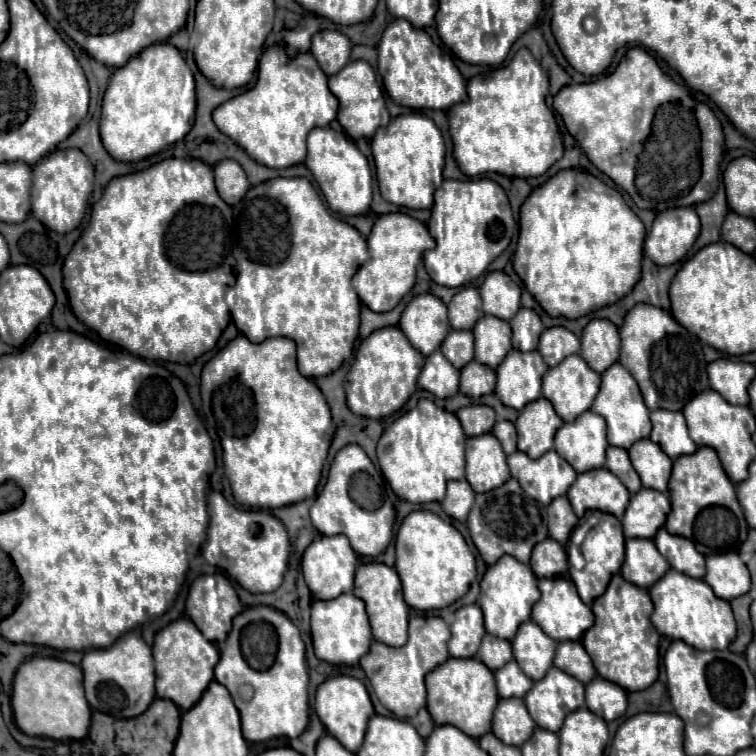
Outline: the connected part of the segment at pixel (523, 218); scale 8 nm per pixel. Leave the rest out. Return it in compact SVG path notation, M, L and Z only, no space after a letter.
M561 170L549 182L535 188L521 206L519 242L513 256L513 268L547 314L579 318L613 304L631 292L641 276L643 238L643 222L615 188L585 170Z

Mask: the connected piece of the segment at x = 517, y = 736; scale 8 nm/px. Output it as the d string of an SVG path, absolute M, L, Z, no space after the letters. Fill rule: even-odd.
M511 698L511 700L499 700L493 716L493 732L503 740L505 744L521 746L533 732L535 722L531 720L523 698Z

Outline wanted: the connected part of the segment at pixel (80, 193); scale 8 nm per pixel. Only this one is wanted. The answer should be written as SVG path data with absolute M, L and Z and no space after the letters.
M55 150L33 168L33 192L31 192L31 212L37 220L41 220L49 230L57 234L67 234L75 230L87 208L87 200L93 190L93 164L89 158L77 150Z

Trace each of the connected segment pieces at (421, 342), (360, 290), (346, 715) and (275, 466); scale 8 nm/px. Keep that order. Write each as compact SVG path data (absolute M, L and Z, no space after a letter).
M417 294L403 310L399 328L419 348L423 356L429 356L441 346L449 332L447 306L433 294Z
M395 212L395 214L383 214L375 220L367 244L371 258L357 264L353 286L361 302L369 306L373 312L389 312L413 288L417 262L421 260L425 250L435 246L435 240L431 238L423 222L411 218L409 214Z
M343 674L341 676L327 678L317 688L315 710L317 710L317 716L321 718L323 726L327 728L327 732L331 736L335 736L351 752L357 752L359 750L359 746L363 742L363 736L365 736L367 722L375 714L365 684L361 680L357 680L357 678L353 678L353 676L343 676Z
M239 334L205 364L201 388L211 388L211 410L223 430L225 476L239 504L279 508L315 494L335 426L319 386L297 370L291 338L251 344Z

